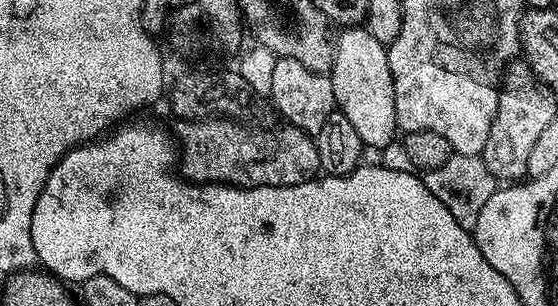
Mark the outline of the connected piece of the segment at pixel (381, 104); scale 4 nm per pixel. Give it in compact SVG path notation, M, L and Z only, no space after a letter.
M365 26L343 27L336 36L334 65L330 67L328 75L337 111L352 122L356 134L360 134L362 145L375 150L391 147L400 129L396 122L396 98L392 70L388 66L387 45L376 42Z

